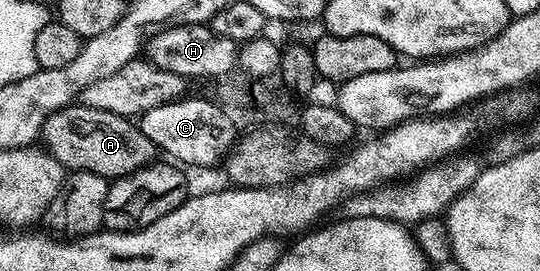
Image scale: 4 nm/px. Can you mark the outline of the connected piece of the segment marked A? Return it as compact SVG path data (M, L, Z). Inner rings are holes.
M81 104L57 110L43 124L40 138L67 171L96 172L96 176L104 176L107 180L143 170L160 154L158 146L152 144L152 140L148 140L148 136L144 136L141 128L131 119Z

